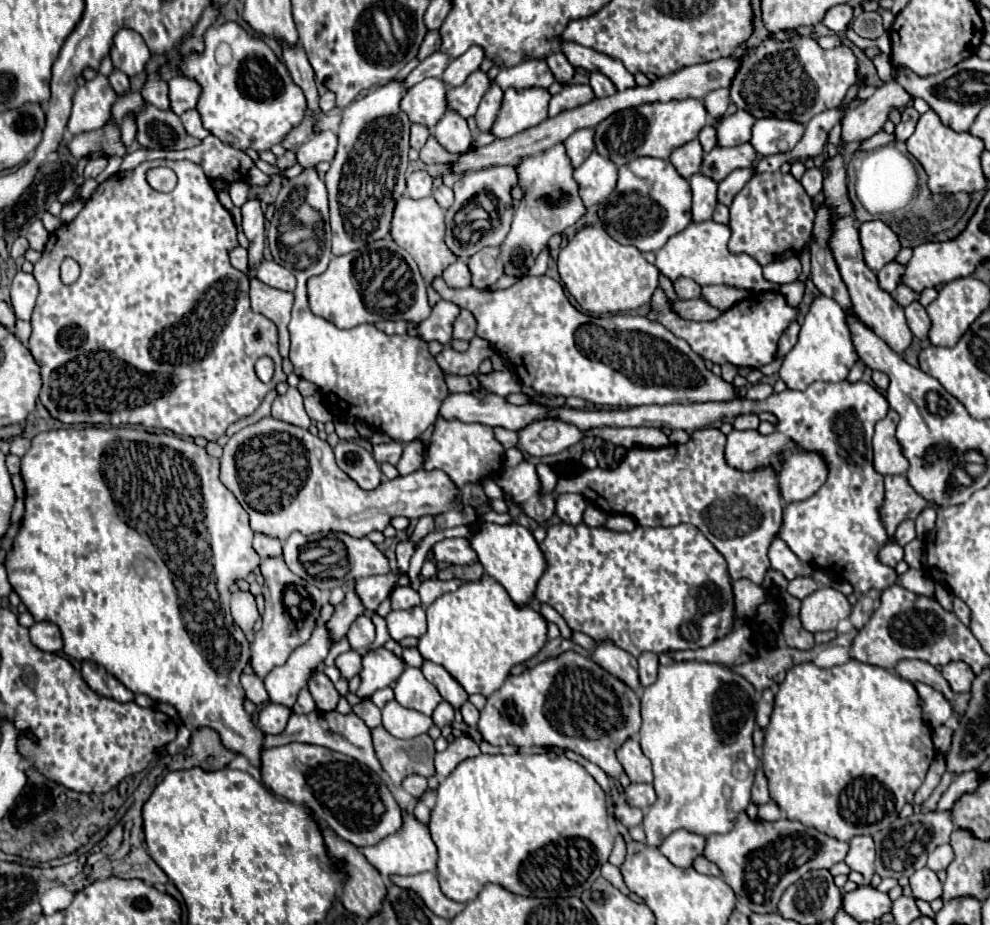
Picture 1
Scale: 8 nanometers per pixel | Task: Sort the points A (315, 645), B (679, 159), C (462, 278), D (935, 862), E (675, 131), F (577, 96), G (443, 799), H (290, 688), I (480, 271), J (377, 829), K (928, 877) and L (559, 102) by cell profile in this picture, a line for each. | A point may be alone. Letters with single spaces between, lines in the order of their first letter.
A H
B
C
D
E
F L
G
I
J
K

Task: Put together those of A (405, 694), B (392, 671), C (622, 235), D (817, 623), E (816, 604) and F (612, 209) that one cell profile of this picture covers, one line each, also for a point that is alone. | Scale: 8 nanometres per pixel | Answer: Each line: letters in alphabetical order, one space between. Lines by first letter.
A
B
C F
D E

